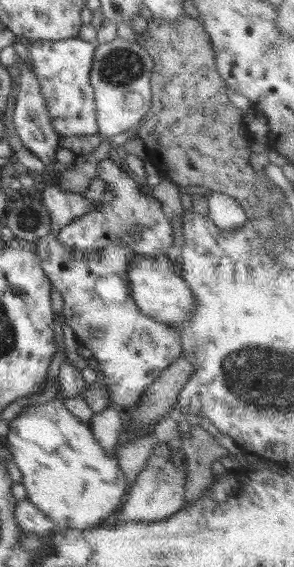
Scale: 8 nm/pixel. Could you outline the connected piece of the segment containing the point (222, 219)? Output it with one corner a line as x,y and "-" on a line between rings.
213,192
206,196
208,215
222,230
235,231
248,221
244,207
230,195

